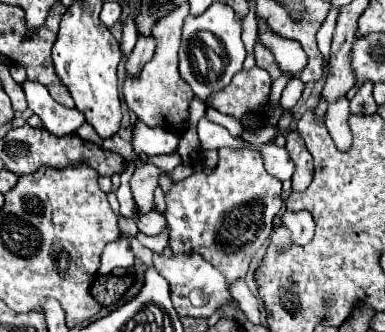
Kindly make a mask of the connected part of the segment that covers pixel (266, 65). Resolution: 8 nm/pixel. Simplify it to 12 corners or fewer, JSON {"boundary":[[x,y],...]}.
{"boundary":[[259,39],[255,45],[257,67],[269,71],[273,81],[281,77],[274,55]]}

